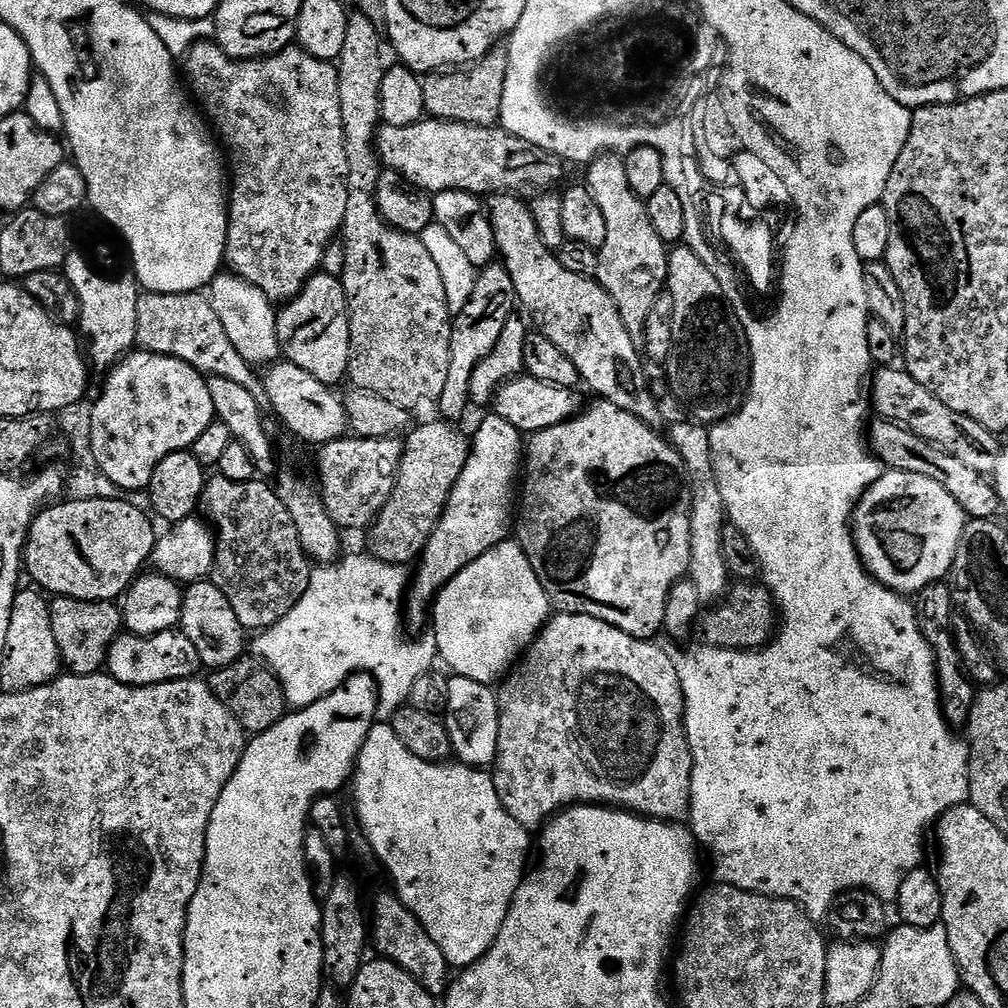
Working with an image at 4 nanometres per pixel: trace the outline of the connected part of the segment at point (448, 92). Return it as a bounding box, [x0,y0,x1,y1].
[422,46,507,126]

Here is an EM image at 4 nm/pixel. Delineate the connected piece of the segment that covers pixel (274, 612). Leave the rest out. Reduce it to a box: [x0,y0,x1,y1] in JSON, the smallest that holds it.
[201,474,312,632]

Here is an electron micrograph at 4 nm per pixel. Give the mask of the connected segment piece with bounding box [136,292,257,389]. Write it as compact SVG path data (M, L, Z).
M183 292L182 294L151 294L141 295L138 302L138 330L136 331L136 343L143 351L156 352L160 356L170 356L186 362L190 367L203 369L204 360L208 363L209 373L224 376L230 382L238 382L238 386L255 389L256 376L253 365L243 360L241 354L235 350L226 336L219 315L214 312L214 307L207 295L200 292Z

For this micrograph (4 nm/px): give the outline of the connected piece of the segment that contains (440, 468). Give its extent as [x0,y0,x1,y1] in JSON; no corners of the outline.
[370,423,470,566]

